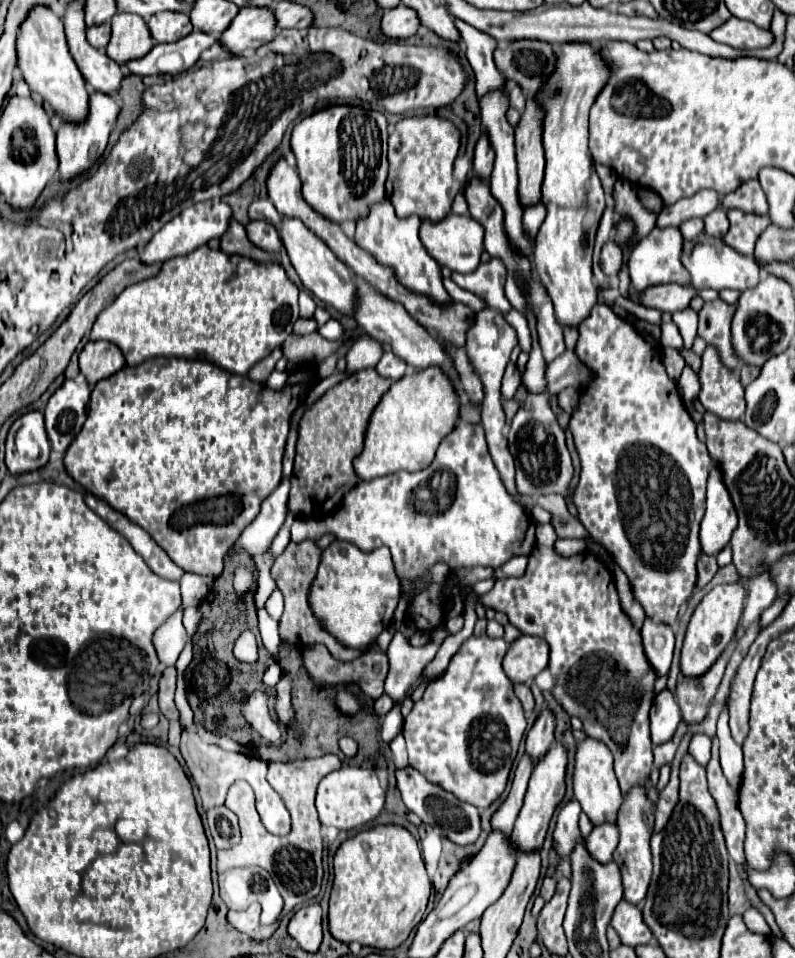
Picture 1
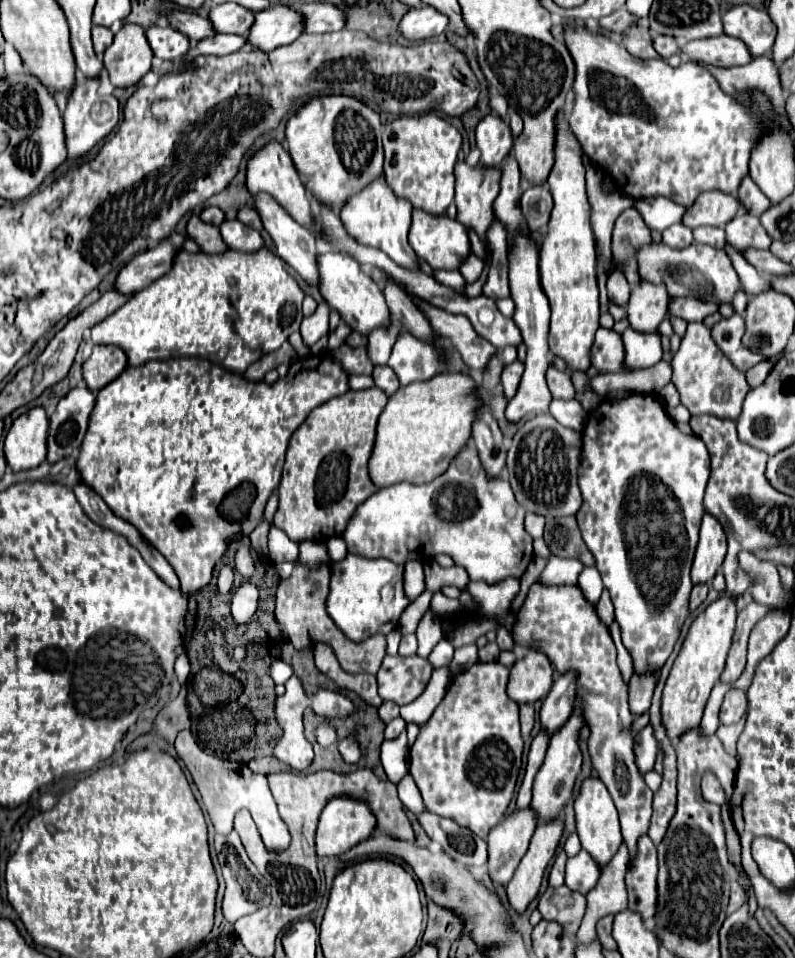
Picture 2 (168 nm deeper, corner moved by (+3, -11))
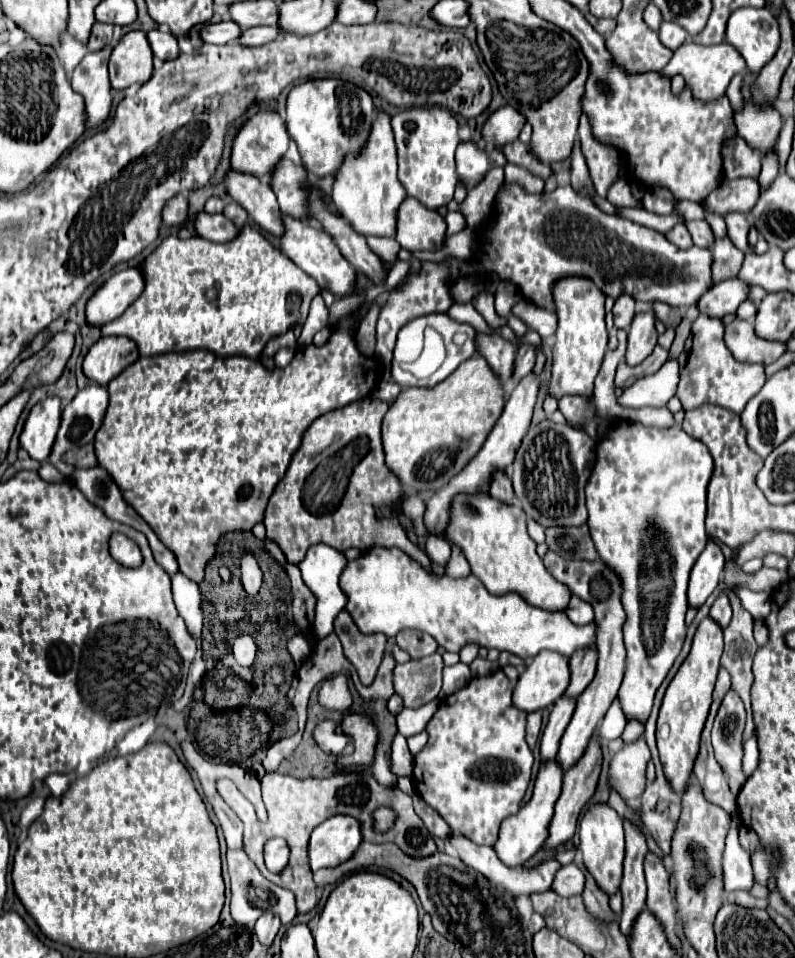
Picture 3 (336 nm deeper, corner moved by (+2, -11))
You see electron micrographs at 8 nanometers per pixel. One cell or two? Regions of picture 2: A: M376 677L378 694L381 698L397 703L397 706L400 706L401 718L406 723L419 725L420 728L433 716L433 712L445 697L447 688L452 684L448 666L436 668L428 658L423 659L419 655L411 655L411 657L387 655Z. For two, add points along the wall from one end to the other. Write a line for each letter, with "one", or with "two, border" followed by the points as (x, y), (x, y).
A: two, border (435, 667), (422, 693), (406, 705), (400, 706)

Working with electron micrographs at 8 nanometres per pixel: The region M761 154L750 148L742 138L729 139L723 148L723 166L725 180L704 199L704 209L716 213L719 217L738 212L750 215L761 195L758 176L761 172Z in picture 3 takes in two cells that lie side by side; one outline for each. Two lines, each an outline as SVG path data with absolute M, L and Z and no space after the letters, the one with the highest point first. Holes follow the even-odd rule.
M739 136L729 139L723 148L725 178L758 178L761 158L759 151L750 148Z
M758 178L725 179L704 199L704 209L719 217L738 212L750 215L761 195Z

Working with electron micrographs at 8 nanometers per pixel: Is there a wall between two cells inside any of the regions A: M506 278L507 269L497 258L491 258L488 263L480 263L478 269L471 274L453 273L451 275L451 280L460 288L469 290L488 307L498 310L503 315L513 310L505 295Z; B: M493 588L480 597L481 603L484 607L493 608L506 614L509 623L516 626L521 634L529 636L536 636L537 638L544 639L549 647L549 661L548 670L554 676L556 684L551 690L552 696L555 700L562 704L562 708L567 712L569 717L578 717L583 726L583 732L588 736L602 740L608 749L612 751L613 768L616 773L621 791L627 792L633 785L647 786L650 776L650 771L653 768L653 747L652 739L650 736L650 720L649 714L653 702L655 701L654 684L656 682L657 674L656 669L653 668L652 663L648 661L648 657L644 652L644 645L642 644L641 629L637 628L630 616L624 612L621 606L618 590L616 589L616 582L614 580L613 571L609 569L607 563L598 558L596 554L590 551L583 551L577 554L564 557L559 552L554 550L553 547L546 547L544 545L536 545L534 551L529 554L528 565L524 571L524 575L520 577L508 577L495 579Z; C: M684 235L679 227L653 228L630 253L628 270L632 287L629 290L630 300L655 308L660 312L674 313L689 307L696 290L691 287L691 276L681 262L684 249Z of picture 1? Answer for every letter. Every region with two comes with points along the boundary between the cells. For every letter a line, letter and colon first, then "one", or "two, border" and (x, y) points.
A: one
B: one
C: two, border (632, 286), (636, 289), (644, 289), (648, 285), (666, 282), (690, 286)

